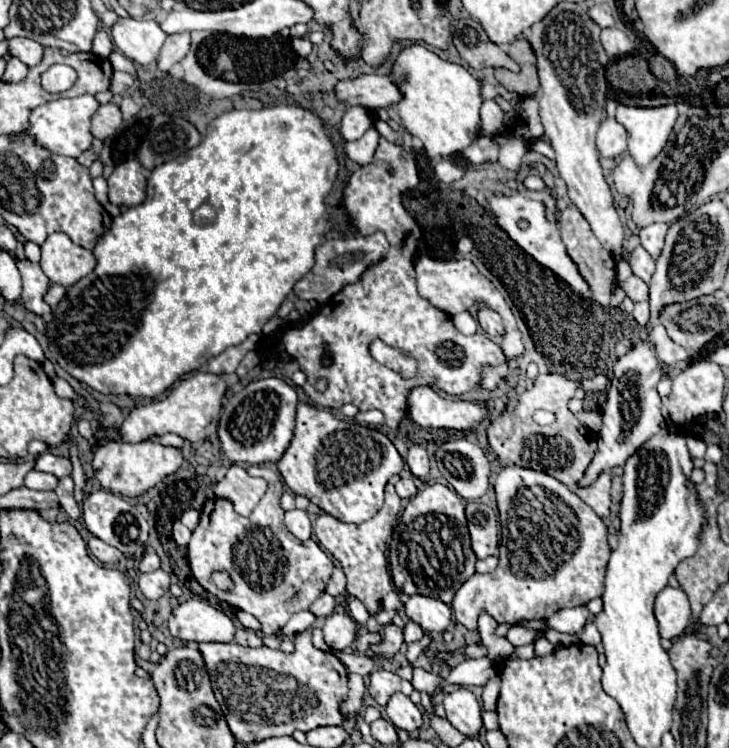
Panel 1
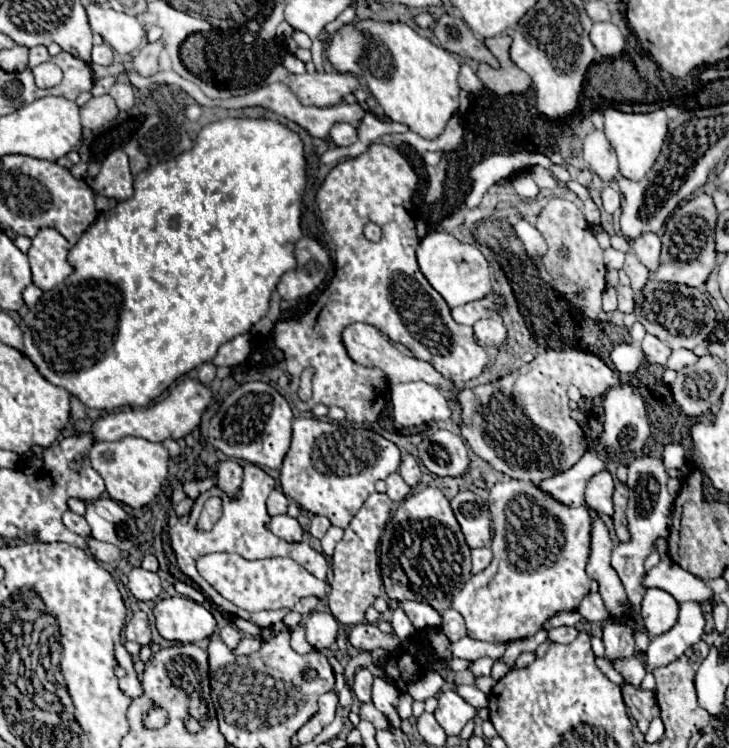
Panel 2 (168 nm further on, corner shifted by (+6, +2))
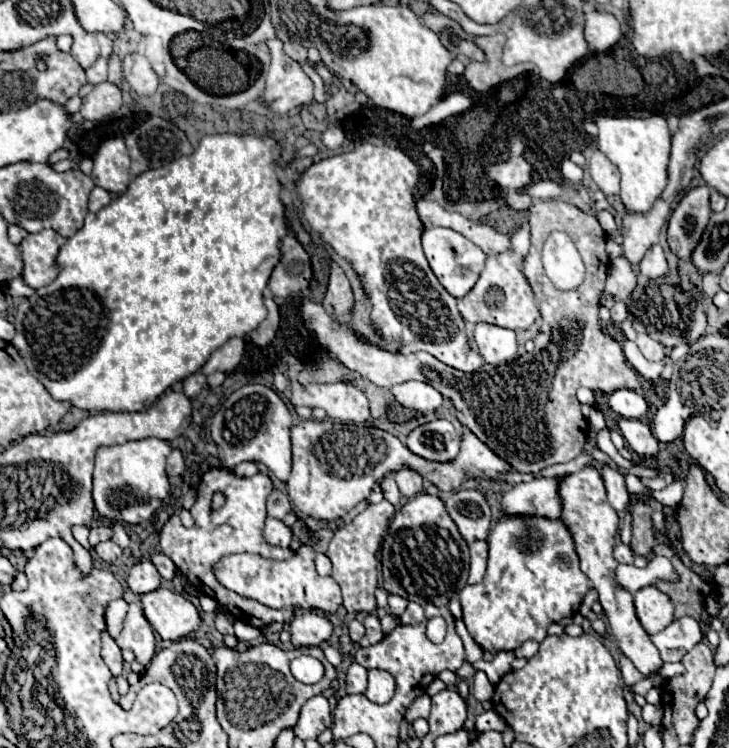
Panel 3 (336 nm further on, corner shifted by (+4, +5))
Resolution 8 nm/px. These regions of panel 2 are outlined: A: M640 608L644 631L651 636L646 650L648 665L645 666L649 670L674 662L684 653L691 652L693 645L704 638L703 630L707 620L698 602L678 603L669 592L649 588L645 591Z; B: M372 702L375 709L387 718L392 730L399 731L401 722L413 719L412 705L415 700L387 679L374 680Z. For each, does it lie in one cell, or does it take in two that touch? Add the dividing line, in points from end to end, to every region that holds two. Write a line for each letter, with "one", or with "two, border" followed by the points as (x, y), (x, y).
A: two, border (679, 603), (678, 615), (674, 624), (668, 630), (651, 637)
B: two, border (402, 690), (398, 695), (398, 703), (396, 705), (396, 711), (402, 721)

